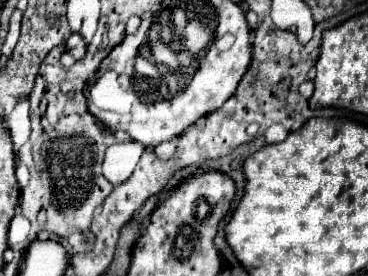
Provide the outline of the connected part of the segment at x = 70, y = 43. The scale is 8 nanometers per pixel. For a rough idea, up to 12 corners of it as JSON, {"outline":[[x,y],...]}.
{"outline":[[72,33],[66,41],[66,51],[74,59],[86,55],[86,41]]}

